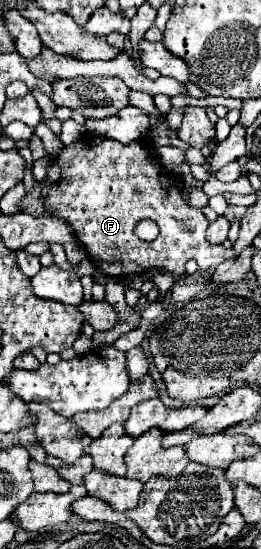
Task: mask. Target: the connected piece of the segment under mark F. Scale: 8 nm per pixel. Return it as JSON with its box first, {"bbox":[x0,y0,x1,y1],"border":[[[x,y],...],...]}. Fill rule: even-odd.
{"bbox":[19,134,239,282],"border":[[[87,134],[79,142],[65,146],[57,156],[51,156],[47,178],[35,182],[35,188],[21,198],[19,212],[65,220],[95,266],[107,266],[107,276],[129,276],[143,274],[149,268],[163,268],[179,282],[187,276],[185,264],[189,260],[195,260],[201,270],[209,270],[239,256],[235,250],[207,242],[207,218],[201,210],[187,206],[181,180],[165,170],[155,152],[143,146],[143,142],[121,144]],[[143,218],[159,226],[159,236],[153,242],[143,242],[133,234],[133,228]]]}

